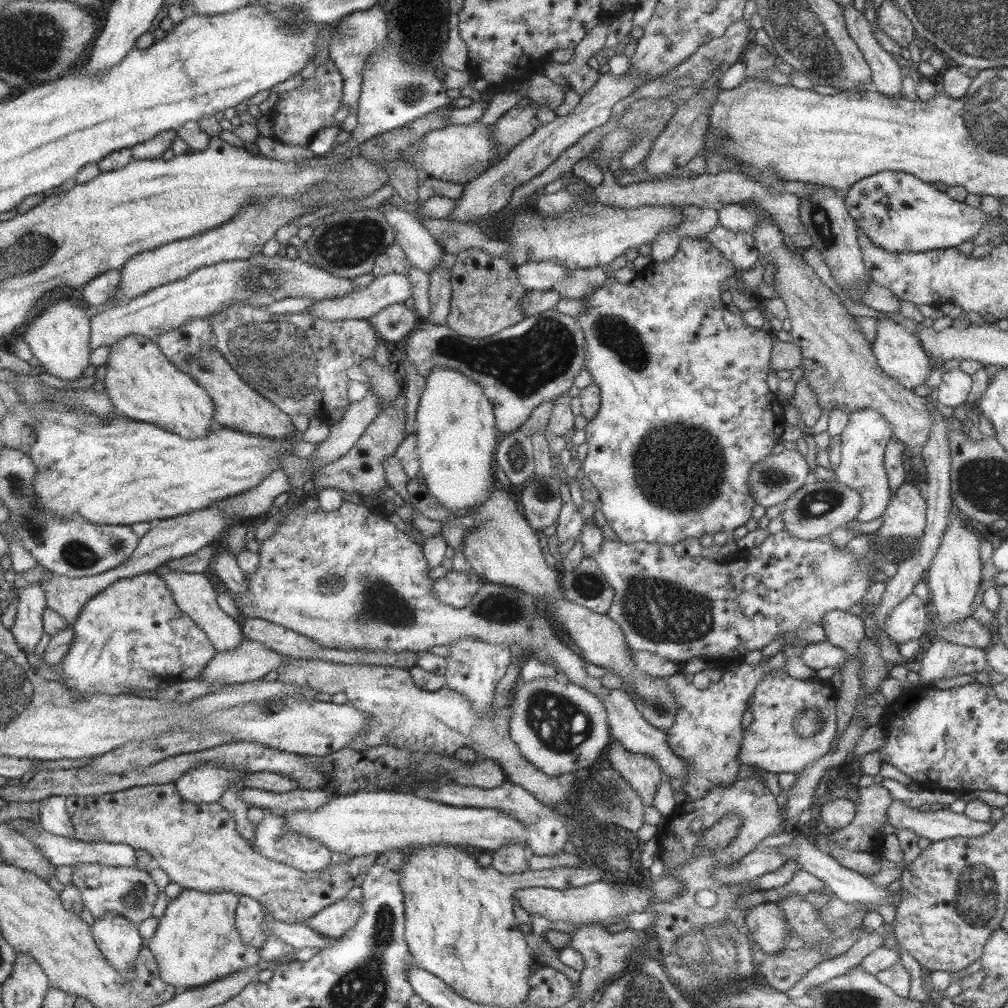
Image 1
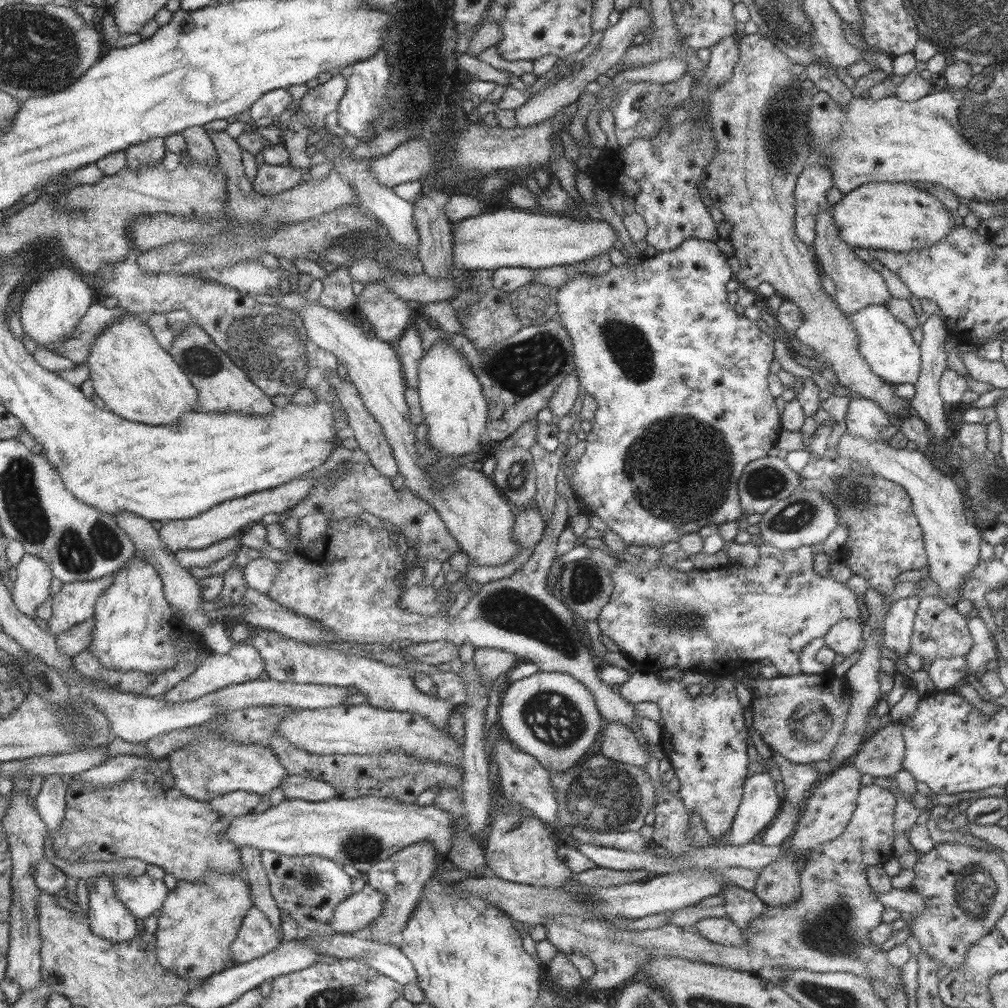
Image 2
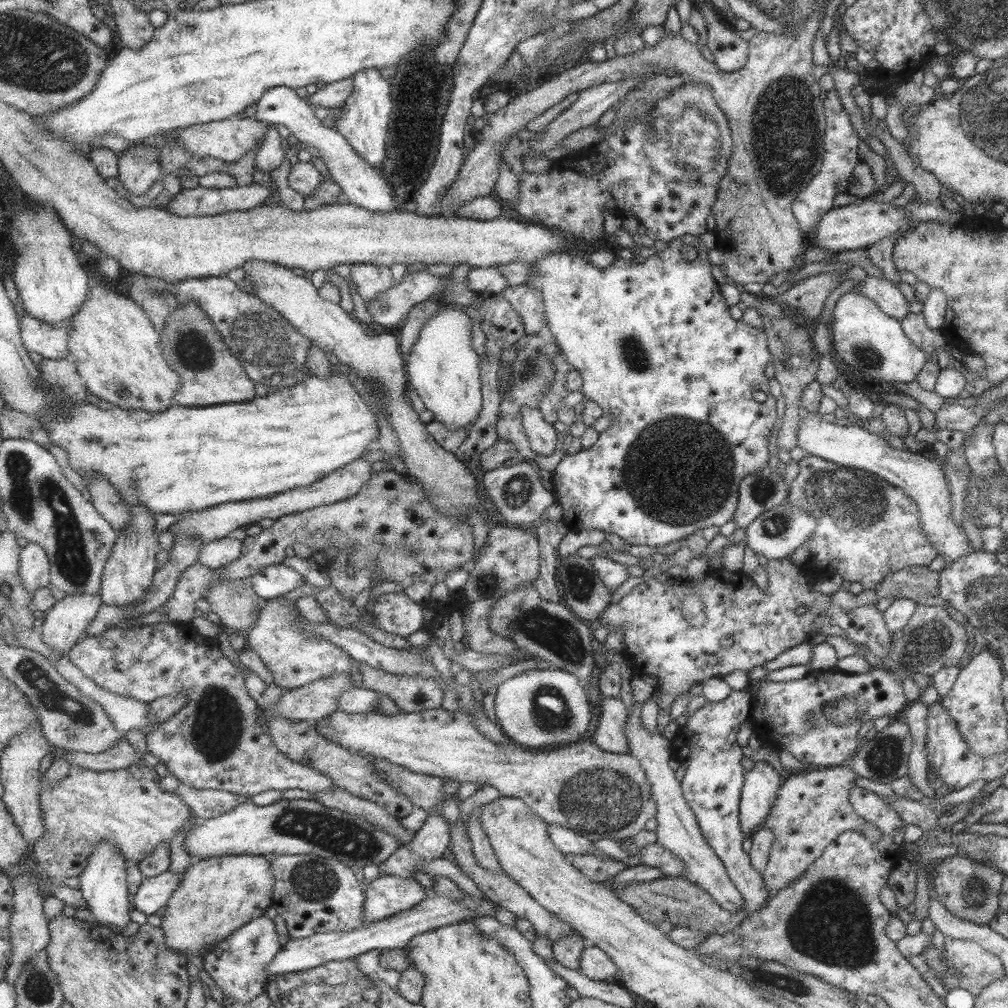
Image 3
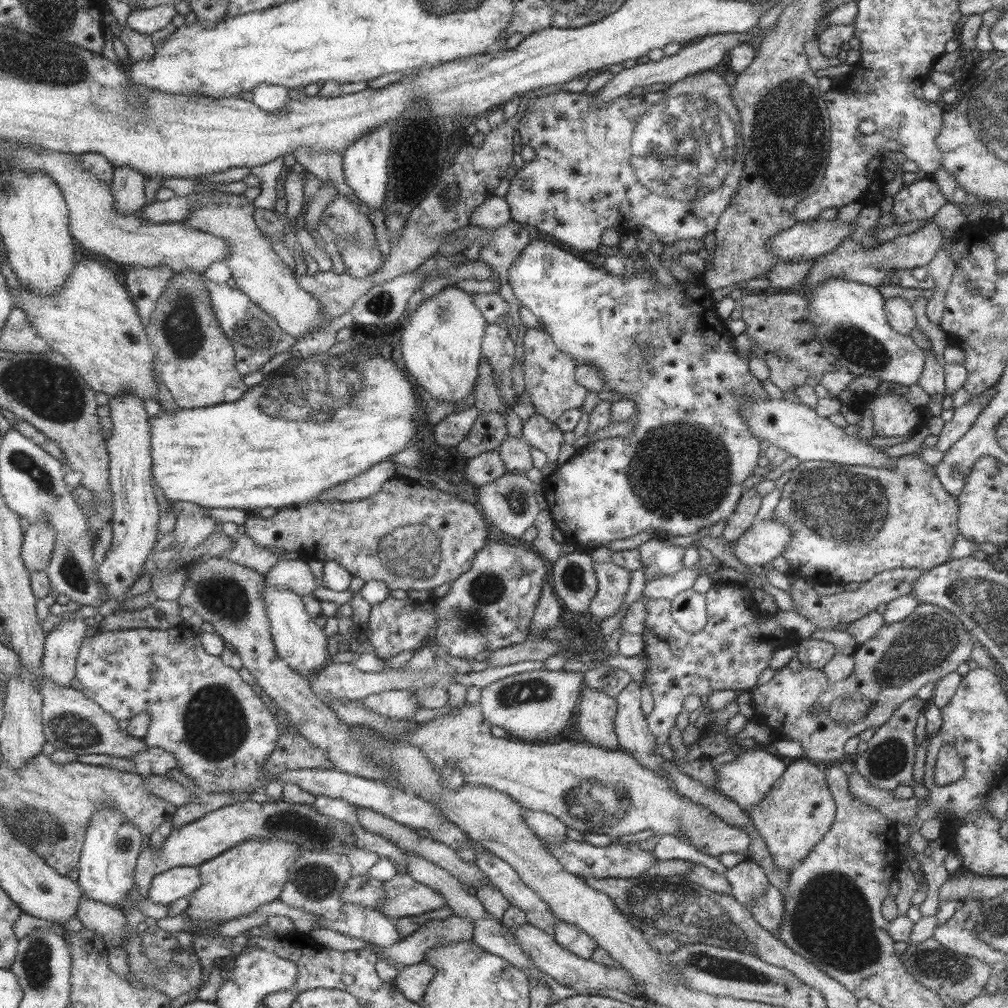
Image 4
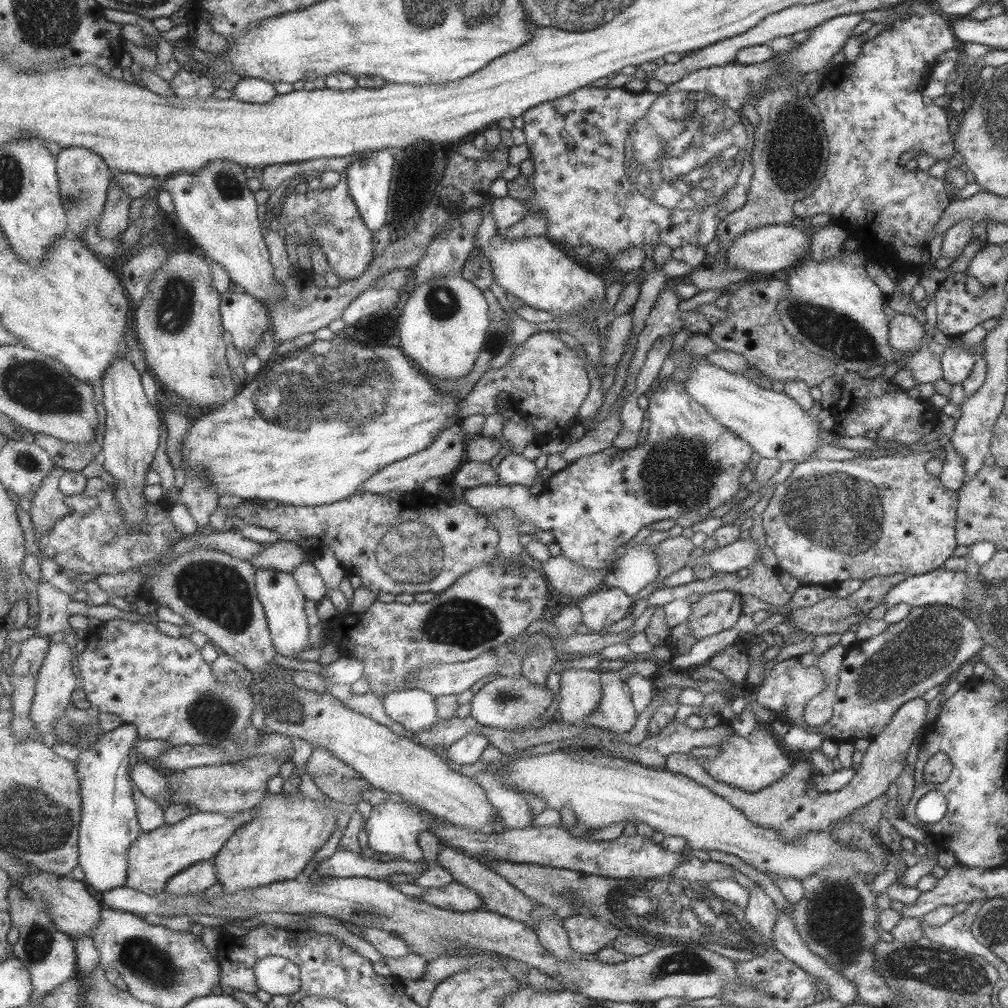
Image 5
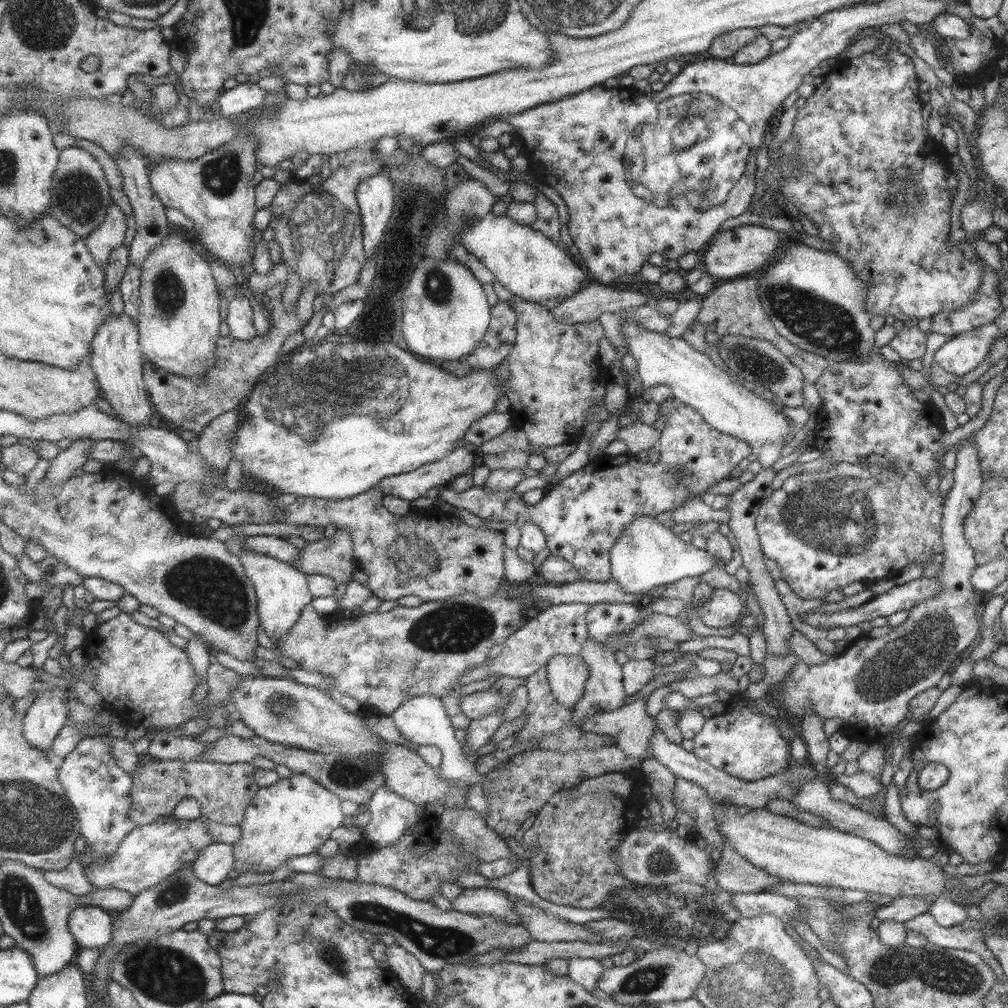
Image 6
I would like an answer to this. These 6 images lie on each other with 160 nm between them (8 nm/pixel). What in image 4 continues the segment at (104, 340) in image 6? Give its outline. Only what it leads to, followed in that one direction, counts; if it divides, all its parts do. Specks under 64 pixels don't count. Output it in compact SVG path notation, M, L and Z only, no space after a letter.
M121 394L119 398L110 399L110 418L113 424L113 432L111 438L106 443L110 453L110 482L111 491L113 491L114 506L114 522L112 527L112 544L107 551L105 559L98 568L98 576L100 581L107 588L109 596L114 598L124 599L125 592L137 582L143 565L149 560L149 557L155 552L154 546L157 540L161 537L160 532L160 509L159 500L155 496L154 486L154 458L152 452L151 436L151 416L145 410L145 404L141 398L133 396L133 394Z

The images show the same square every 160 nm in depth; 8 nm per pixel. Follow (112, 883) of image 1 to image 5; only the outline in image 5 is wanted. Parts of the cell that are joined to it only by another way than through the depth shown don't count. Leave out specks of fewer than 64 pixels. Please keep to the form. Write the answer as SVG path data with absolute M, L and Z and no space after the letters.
M213 859L197 862L189 866L181 873L175 874L169 882L165 893L173 896L183 896L183 894L195 894L203 892L217 883Z

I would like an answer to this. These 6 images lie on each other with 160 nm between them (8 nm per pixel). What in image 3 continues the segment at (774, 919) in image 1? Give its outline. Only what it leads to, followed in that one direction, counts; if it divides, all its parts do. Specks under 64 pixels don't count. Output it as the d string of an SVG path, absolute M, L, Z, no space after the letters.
M631 676L630 689L633 708L631 708L630 716L626 717L625 724L626 742L629 742L628 753L641 763L646 778L650 781L650 790L656 802L655 843L662 848L669 849L673 856L677 856L685 864L685 869L679 877L699 885L723 910L727 910L727 912L745 911L745 903L743 903L739 892L735 889L735 885L729 881L721 860L715 856L713 849L705 843L693 811L683 798L680 782L673 775L674 770L667 765L669 764L668 760L671 758L669 736L645 730L645 727L641 724L642 704L651 698L656 690L656 684L656 677Z

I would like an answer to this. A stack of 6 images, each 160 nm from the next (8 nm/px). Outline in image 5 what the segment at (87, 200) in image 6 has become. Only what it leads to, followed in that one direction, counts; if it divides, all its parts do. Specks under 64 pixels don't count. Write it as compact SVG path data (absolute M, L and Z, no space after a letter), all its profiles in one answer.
M85 147L62 149L58 154L58 175L63 208L66 210L70 235L82 238L84 232L103 216L112 187L111 169L105 160Z

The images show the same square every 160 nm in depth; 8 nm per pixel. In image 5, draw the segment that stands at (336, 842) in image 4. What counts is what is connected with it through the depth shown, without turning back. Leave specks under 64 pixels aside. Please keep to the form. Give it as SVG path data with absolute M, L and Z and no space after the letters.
M256 807L233 816L195 811L175 824L161 826L153 832L141 831L139 838L133 842L129 850L128 888L160 898L162 894L165 894L167 882L175 877L175 874L181 873L197 862L213 859L235 830L241 829L243 824L251 821L255 813Z

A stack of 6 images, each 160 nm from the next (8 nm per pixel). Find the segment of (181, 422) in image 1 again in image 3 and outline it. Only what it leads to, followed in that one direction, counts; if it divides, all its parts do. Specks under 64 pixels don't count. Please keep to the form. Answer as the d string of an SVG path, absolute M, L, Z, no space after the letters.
M92 282L87 300L69 320L72 326L69 339L71 359L77 362L79 375L92 395L125 410L167 412L175 392L179 390L179 376L171 371L162 350L162 335L141 305L129 295L119 294L103 283Z

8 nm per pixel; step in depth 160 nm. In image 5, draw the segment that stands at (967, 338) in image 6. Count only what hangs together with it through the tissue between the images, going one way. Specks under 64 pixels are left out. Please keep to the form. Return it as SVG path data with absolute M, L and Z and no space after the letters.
M945 347L941 354L941 379L949 385L963 383L967 378L978 356L963 348Z

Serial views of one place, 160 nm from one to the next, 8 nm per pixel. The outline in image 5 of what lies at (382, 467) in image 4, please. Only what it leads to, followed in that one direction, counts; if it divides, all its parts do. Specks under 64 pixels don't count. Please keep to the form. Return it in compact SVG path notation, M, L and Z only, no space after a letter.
M459 425L449 426L447 430L439 434L439 437L434 439L434 444L428 446L425 450L412 454L410 457L394 462L393 464L384 466L374 476L368 478L359 487L358 493L367 495L375 495L377 497L385 496L387 493L413 493L413 491L421 490L425 480L430 478L439 478L446 474L451 474L461 466L463 461L463 453L465 450L466 435L461 432Z

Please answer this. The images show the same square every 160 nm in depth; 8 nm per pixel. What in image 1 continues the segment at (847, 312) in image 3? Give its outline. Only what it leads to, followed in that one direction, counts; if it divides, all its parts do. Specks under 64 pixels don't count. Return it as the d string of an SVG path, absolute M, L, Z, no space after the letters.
M885 317L876 319L875 337L873 340L875 359L882 372L907 389L923 385L927 374L931 372L931 360L921 346L915 334L903 329L897 322Z

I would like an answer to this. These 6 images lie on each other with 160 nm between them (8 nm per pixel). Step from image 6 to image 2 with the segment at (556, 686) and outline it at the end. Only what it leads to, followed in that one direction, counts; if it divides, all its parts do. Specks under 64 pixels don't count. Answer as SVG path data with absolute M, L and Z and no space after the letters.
M609 721L601 731L601 736L603 740L601 740L599 752L608 759L642 769L649 760L645 749L641 748L631 730L623 723Z

